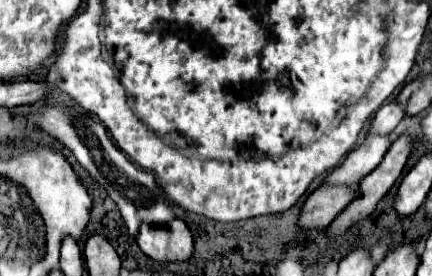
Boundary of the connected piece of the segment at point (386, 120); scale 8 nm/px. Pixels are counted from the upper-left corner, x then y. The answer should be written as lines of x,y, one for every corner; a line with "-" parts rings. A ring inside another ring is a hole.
392,100
376,112
368,134
390,134
402,118
404,118
404,106
400,106
396,100

